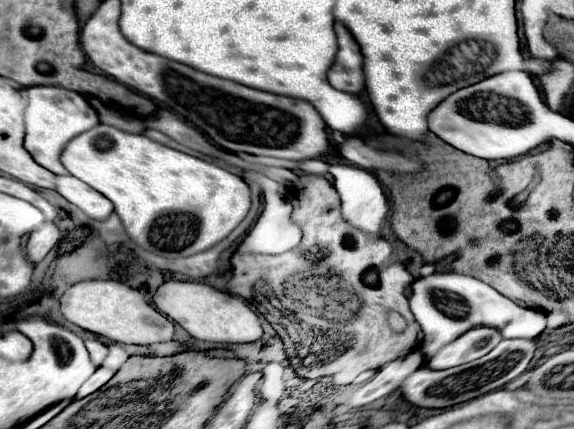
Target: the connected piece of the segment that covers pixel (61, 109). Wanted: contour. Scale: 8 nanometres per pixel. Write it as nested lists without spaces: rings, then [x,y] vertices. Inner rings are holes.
[[[32,86],[28,88],[28,106],[26,106],[26,138],[24,148],[30,156],[54,174],[68,174],[60,164],[60,154],[64,146],[76,136],[100,124],[96,110],[88,104],[88,100],[78,94],[56,86]]]

